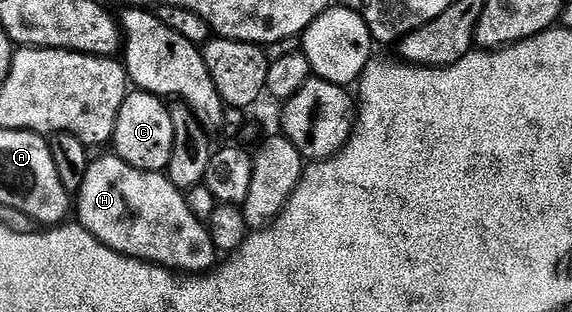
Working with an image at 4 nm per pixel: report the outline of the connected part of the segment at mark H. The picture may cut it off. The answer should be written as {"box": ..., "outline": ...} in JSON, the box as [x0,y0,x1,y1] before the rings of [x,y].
{"box":[76,154,220,274],"outline":[[[113,154],[89,161],[83,185],[76,193],[76,220],[101,244],[116,250],[121,256],[129,256],[131,260],[145,260],[148,264],[156,264],[178,274],[205,274],[220,260],[220,254],[212,246],[209,230],[203,221],[192,214],[183,189],[172,186],[163,173],[136,170]]]}

